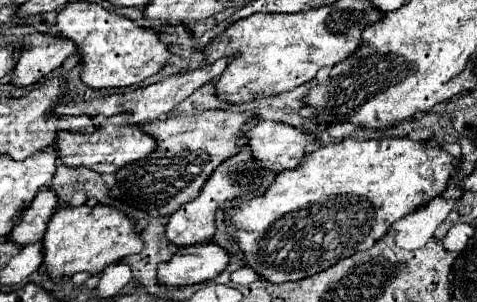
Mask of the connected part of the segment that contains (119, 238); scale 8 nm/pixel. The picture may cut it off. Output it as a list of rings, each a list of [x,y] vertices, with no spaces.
[[[85,203],[79,207],[69,205],[55,211],[43,237],[43,249],[45,249],[43,263],[51,277],[75,275],[79,271],[89,271],[95,275],[101,273],[107,265],[139,253],[139,249],[143,249],[143,241],[139,241],[135,221],[129,219],[123,211],[109,205],[89,207]]]

